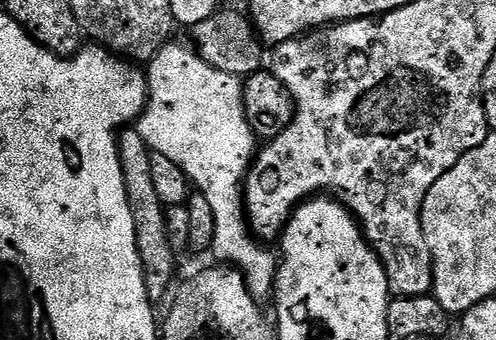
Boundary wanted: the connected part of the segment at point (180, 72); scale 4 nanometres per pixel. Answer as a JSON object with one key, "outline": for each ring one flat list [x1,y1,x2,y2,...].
{"outline":[[169,42,147,65,148,103,144,112,135,121,135,128,142,138,146,138,149,148,158,156,170,158,174,166,178,166,188,175,189,185,201,192,210,202,210,210,214,214,214,242,210,249,221,265,231,266,244,276,250,294,257,302,273,295,276,286,276,270,278,256,272,252,267,243,261,242,252,235,251,227,246,223,244,210,244,180,248,177,253,159,258,151,258,137,250,130,250,122,246,122,244,109,244,85,241,77,231,76,214,66,210,66,187,43]]}

